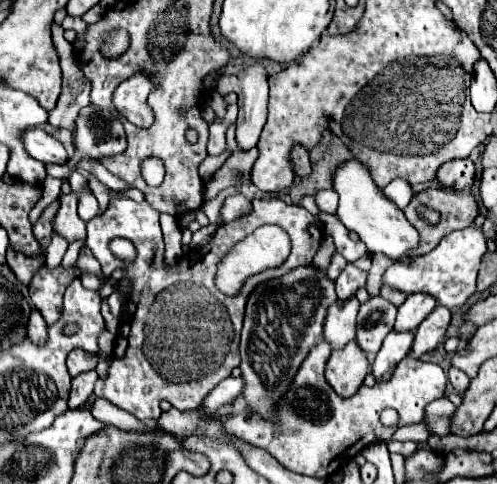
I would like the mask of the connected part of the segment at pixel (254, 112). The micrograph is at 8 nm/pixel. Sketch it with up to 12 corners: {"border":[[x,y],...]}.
{"border":[[261,64],[221,76],[217,92],[237,92],[237,142],[257,146],[267,122]]}

